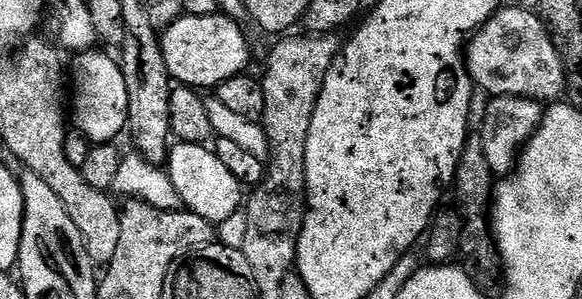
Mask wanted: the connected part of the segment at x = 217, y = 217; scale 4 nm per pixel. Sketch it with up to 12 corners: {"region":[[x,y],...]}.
{"region":[[175,143],[166,158],[185,211],[215,226],[244,189],[213,147]]}

